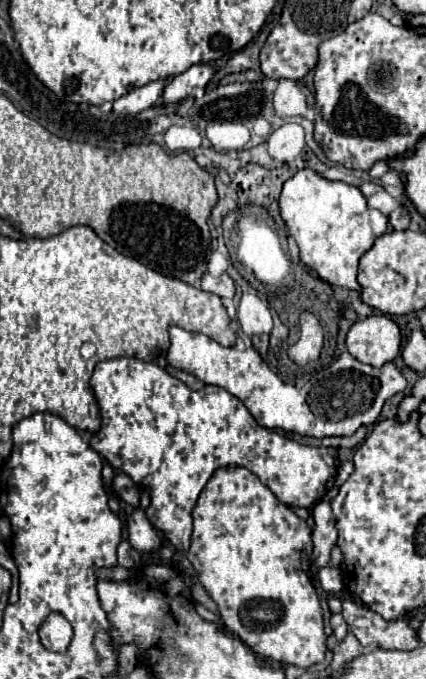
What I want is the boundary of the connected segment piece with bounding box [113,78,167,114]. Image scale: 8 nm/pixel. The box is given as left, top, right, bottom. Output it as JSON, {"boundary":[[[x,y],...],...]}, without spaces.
{"boundary":[[[167,78],[155,80],[141,88],[133,88],[131,92],[123,94],[119,100],[113,102],[113,112],[115,114],[137,114],[145,108],[155,106],[159,102],[159,96],[163,96],[163,84],[167,84]]]}

